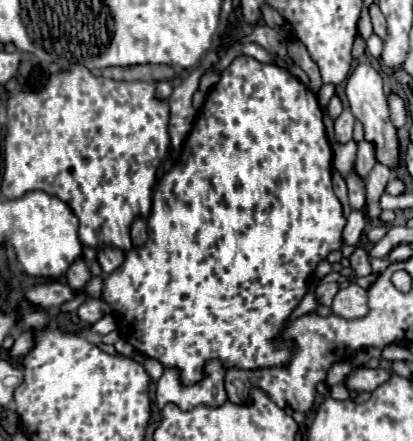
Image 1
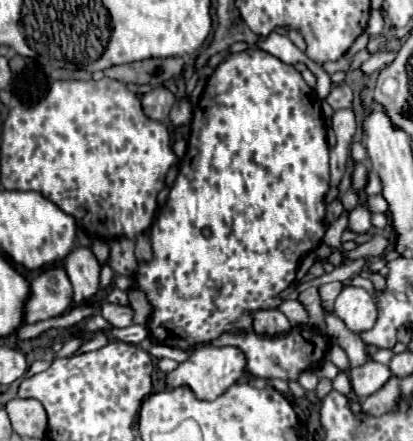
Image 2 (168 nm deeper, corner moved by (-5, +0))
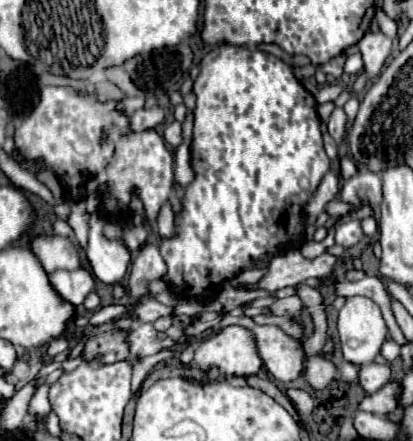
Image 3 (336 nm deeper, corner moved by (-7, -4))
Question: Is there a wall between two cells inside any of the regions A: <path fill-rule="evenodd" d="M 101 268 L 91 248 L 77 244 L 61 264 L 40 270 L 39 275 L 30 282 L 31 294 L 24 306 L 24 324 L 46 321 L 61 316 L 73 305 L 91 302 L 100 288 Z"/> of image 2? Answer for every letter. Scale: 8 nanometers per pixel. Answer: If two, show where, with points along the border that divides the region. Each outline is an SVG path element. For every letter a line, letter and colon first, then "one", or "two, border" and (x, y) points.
A: two, border (62, 262), (72, 285), (72, 302), (74, 304)

